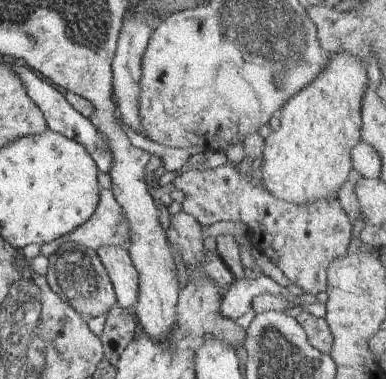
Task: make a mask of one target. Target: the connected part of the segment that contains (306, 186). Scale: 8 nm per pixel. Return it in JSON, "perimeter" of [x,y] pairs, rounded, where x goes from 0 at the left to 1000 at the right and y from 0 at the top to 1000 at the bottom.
{"perimeter":[[[876,140],[858,148],[842,182],[782,243],[764,245],[733,277],[725,338],[684,364],[681,406],[666,427],[674,475],[699,512],[764,541],[873,525],[915,441],[909,396],[935,369],[938,261],[959,224],[948,174],[927,150],[907,140]]]}

